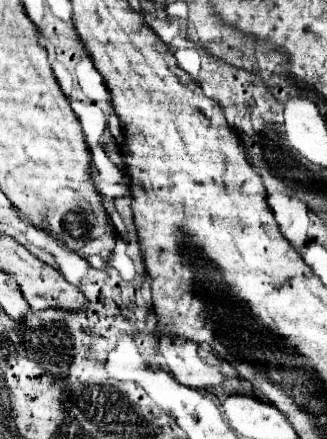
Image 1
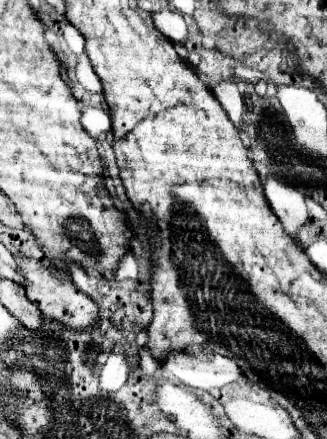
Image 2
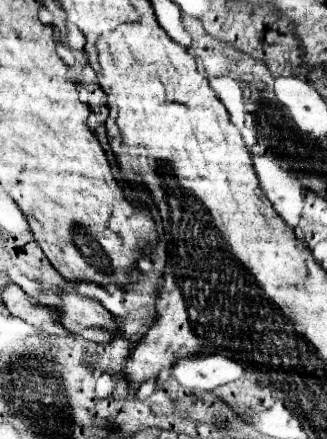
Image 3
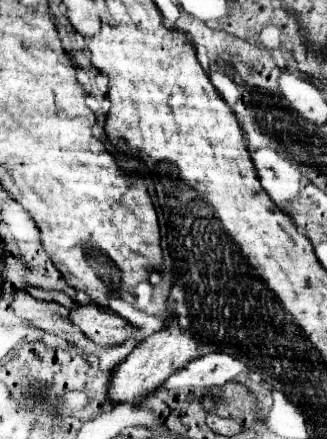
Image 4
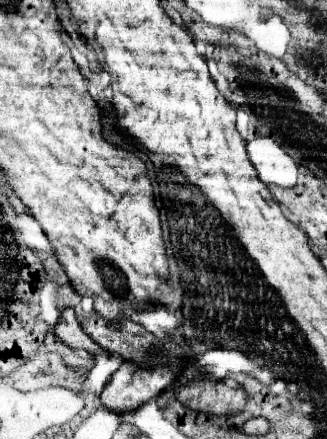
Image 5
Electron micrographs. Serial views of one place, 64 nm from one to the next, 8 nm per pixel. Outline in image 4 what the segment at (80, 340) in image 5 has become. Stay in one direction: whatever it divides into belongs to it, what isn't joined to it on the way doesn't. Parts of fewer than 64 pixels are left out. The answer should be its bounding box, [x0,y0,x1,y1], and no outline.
[10,290,84,342]

